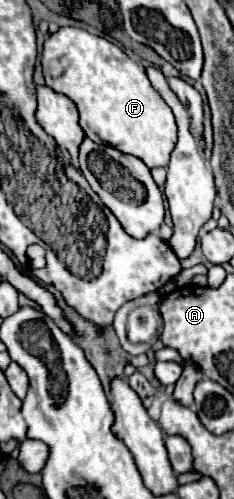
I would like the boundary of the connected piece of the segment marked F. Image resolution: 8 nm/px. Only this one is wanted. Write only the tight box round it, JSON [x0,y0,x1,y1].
[42,27,178,169]

